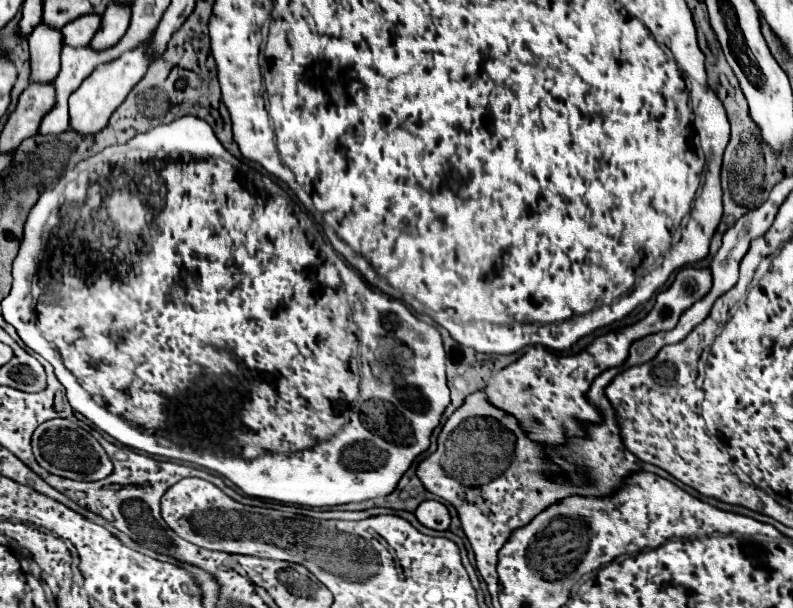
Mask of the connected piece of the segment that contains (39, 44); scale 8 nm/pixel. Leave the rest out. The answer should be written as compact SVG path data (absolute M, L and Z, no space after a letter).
M38 24L28 36L30 60L32 60L32 82L54 82L60 70L60 50L64 46L62 32L52 32Z

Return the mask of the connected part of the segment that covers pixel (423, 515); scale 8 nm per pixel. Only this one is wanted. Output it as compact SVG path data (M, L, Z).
M424 500L418 508L416 508L416 518L420 520L420 524L434 528L434 530L448 530L450 526L450 514L448 508L438 502L438 500Z

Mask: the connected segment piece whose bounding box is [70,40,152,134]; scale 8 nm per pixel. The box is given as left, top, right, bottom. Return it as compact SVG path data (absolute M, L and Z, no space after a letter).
M150 40L140 44L140 48L132 48L132 52L124 52L124 56L120 56L120 60L112 60L112 64L100 64L100 68L96 68L96 72L92 72L92 76L88 76L88 80L84 80L76 92L72 92L70 96L72 130L80 134L96 134L108 124L112 112L124 102L128 92L144 78L148 66L152 64L152 56L148 56L148 44Z

